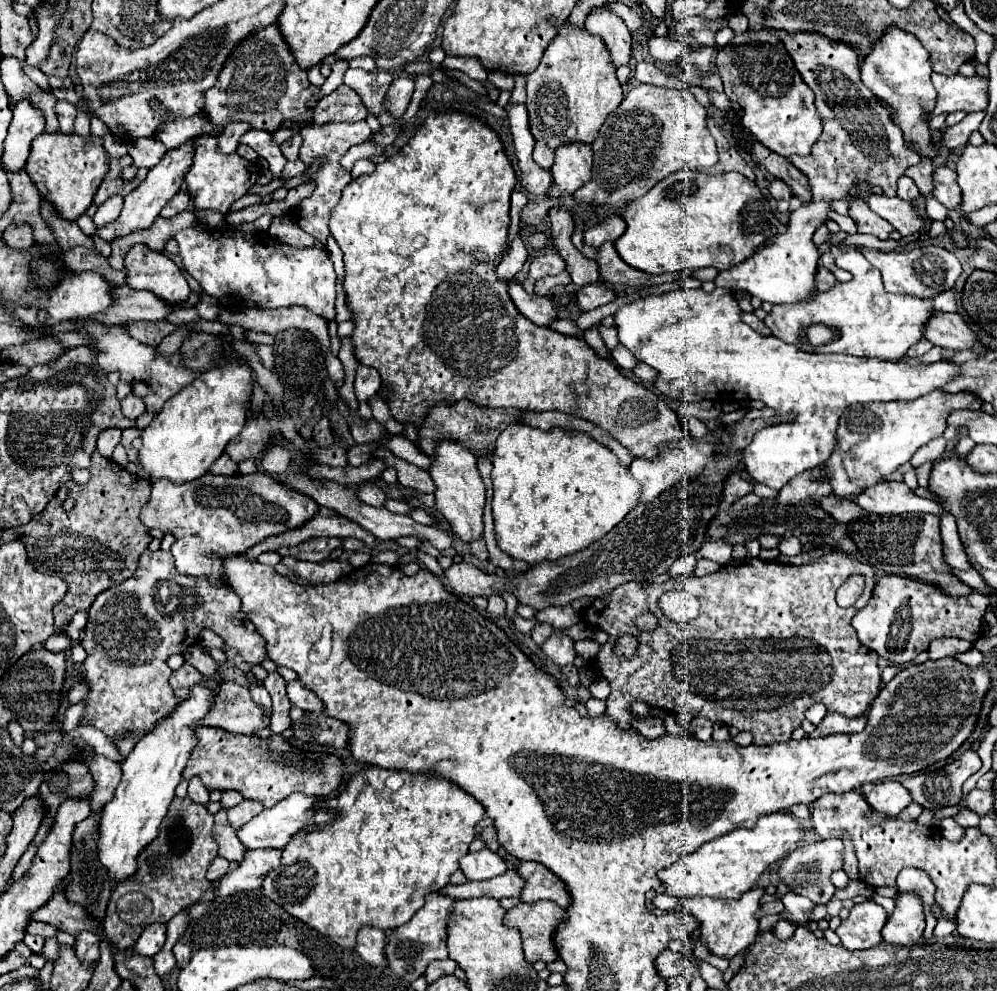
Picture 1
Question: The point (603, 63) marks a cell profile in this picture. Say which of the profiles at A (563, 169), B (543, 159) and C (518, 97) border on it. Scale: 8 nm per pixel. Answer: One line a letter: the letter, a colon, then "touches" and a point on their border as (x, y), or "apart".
A: touches (573, 141)
B: touches (545, 144)
C: touches (525, 90)

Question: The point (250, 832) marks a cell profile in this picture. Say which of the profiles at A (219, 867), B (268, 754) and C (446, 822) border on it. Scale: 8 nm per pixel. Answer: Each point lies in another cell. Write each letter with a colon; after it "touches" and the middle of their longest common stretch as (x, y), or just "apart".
A: apart
B: touches (292, 793)
C: touches (314, 824)

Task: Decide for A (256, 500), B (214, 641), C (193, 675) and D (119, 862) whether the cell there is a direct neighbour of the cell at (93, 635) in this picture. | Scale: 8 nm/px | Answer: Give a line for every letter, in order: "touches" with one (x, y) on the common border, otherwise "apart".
A: touches (194, 575)
B: touches (215, 633)
C: touches (169, 682)
D: touches (150, 729)

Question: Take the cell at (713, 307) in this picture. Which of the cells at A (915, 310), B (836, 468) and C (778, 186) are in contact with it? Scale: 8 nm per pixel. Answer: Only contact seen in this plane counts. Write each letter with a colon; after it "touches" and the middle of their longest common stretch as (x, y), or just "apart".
A: touches (831, 352)
B: touches (867, 402)
C: apart

